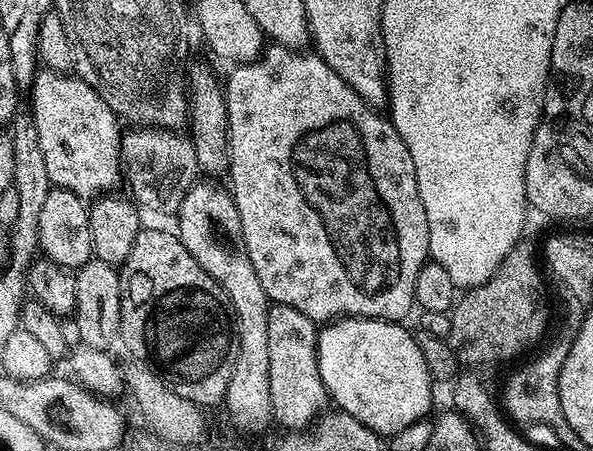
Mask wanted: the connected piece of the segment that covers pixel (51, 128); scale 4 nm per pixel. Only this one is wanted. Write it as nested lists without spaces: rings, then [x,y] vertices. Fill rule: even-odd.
[[[42,70],[34,77],[32,85],[32,93],[34,92],[34,104],[32,103],[32,111],[34,113],[34,125],[36,126],[36,134],[40,134],[40,150],[44,150],[44,163],[48,166],[48,178],[51,185],[55,188],[63,188],[64,190],[72,190],[72,194],[83,198],[97,198],[103,194],[110,194],[115,191],[114,188],[120,184],[120,177],[123,175],[123,166],[121,162],[121,140],[123,131],[120,127],[120,121],[117,114],[108,106],[108,102],[104,102],[104,98],[100,98],[100,94],[96,90],[92,90],[92,86],[88,86],[82,80],[78,79],[74,74],[63,74],[53,70]]]

